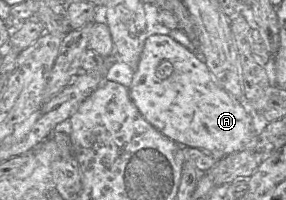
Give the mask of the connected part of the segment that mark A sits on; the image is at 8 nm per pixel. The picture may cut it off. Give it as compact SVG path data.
M169 35L147 38L129 93L145 120L180 146L225 157L245 149L257 137L244 101L233 98L202 60Z

